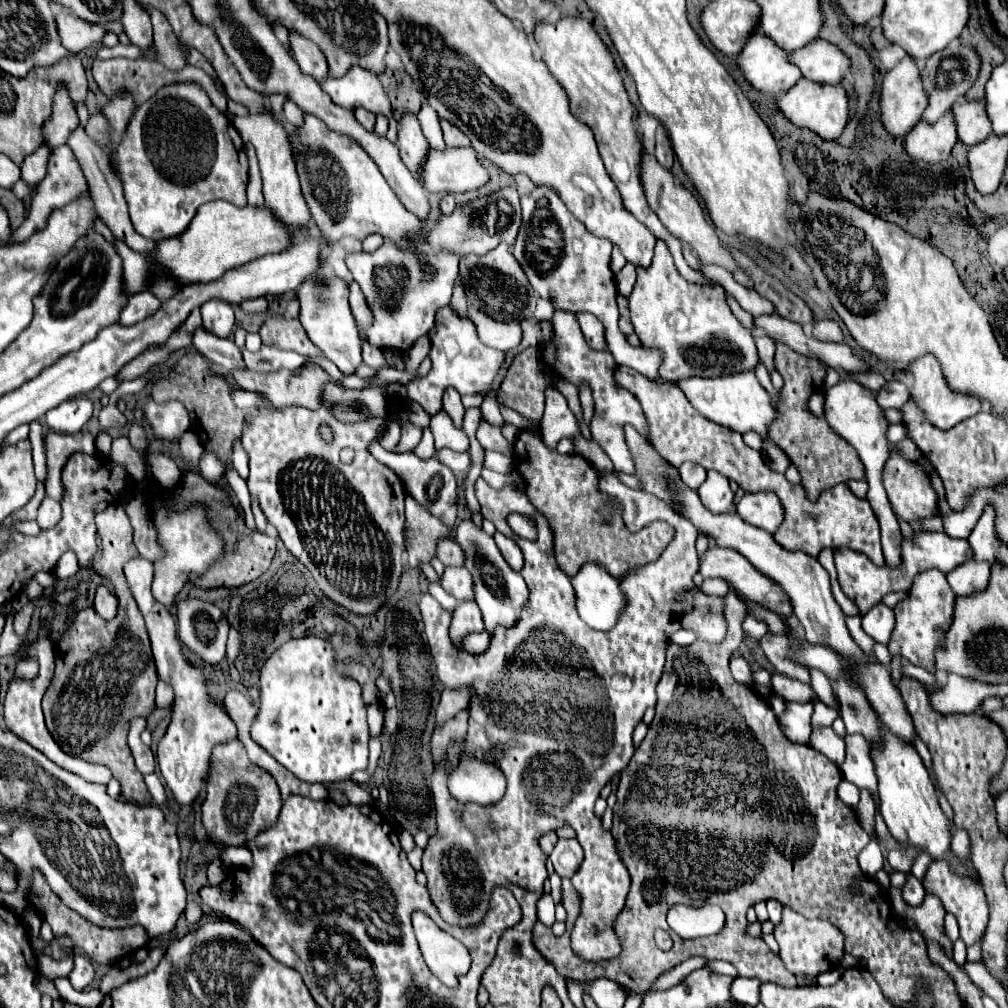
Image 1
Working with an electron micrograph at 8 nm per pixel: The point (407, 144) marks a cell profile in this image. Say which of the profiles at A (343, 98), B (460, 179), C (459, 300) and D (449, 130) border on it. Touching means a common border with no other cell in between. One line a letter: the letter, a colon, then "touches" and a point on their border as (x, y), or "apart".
A: touches (398, 133)
B: touches (424, 164)
C: apart
D: apart

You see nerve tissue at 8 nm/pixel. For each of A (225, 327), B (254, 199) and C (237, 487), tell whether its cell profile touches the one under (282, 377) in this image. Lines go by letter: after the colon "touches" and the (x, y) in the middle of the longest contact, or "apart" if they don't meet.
A: apart
B: apart
C: apart

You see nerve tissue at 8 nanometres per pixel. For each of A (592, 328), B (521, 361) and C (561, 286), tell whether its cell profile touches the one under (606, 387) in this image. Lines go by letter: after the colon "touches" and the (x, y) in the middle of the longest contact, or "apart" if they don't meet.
A: touches (584, 336)
B: touches (542, 355)
C: touches (612, 356)

